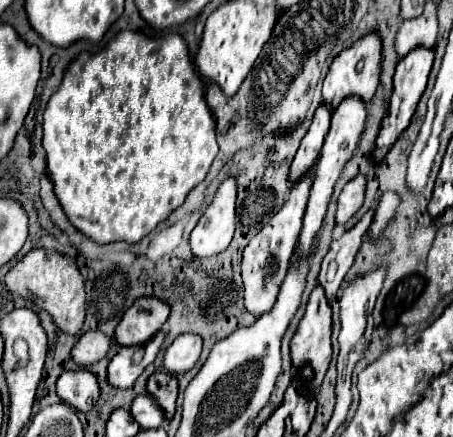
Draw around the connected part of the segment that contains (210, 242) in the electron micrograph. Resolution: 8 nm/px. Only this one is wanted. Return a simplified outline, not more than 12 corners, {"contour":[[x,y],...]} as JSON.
{"contour":[[237,180],[219,184],[191,232],[195,256],[215,256],[235,232]]}

